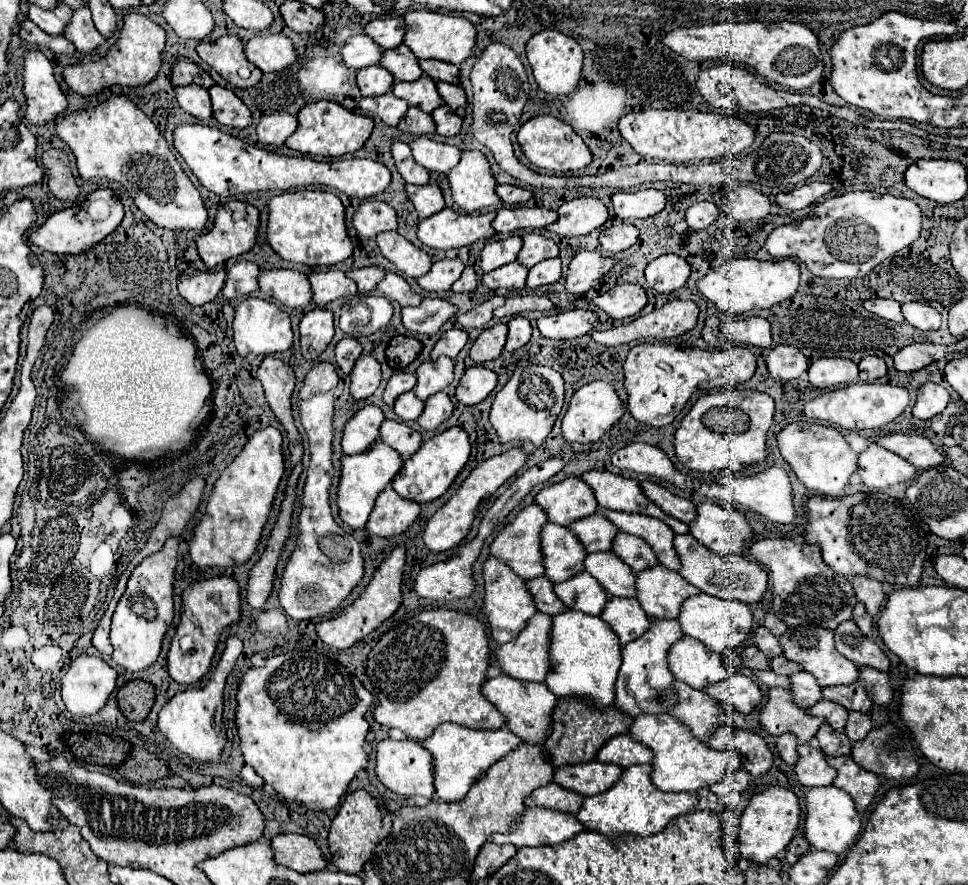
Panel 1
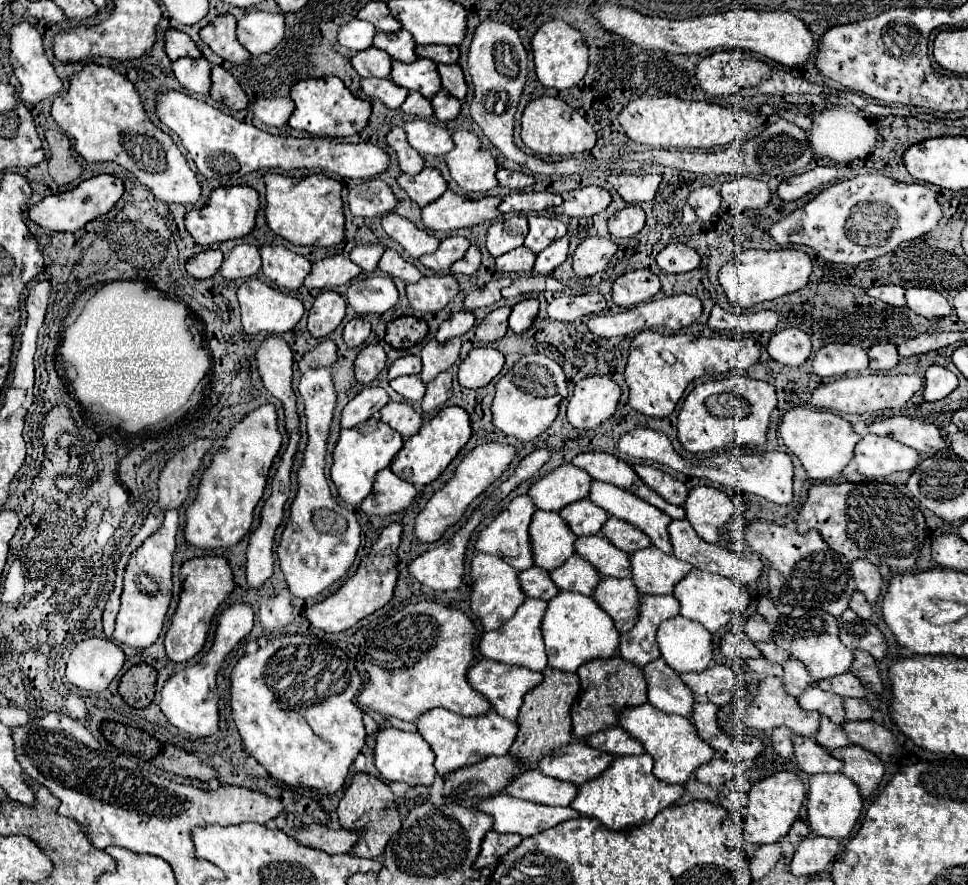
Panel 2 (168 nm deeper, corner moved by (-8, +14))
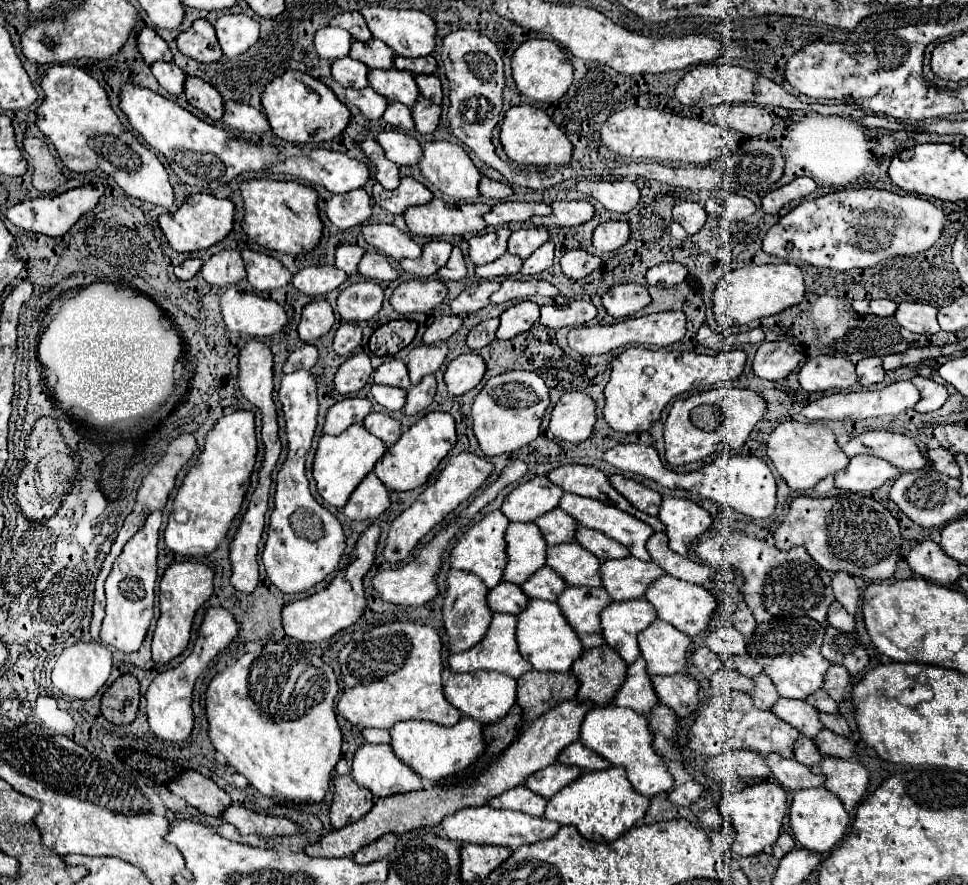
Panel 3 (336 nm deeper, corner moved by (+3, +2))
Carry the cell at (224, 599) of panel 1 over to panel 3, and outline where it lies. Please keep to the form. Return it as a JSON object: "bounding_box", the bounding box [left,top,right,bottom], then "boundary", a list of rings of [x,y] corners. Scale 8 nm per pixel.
{"bounding_box":[152,561,212,663],"boundary":[[[182,561],[182,563],[172,563],[160,581],[160,617],[154,629],[154,639],[152,639],[152,659],[156,663],[168,663],[176,655],[180,655],[188,641],[190,641],[190,629],[192,629],[192,619],[200,605],[208,601],[212,595],[212,569],[204,563],[194,563],[194,561]]]}

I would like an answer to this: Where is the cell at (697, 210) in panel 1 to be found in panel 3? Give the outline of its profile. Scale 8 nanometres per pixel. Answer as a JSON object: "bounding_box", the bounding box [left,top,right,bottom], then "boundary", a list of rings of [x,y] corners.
{"bounding_box":[672,201,706,235],"boundary":[[[682,201],[674,207],[672,219],[676,223],[680,223],[686,229],[686,233],[694,235],[702,229],[702,225],[706,221],[706,211],[702,209],[702,205],[698,205],[694,201]]]}

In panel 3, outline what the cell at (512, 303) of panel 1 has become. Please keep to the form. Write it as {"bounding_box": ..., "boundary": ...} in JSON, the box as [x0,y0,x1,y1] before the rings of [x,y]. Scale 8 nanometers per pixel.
{"bounding_box":[490,279,540,303],"boundary":[[[504,279],[498,293],[490,295],[492,303],[506,303],[506,301],[522,301],[530,295],[540,293],[540,281],[520,281],[520,279]]]}

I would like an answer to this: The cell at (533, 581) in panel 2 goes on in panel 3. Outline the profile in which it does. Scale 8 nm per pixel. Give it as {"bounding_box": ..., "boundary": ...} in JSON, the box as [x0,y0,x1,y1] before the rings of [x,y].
{"bounding_box":[488,581,528,613],"boundary":[[[502,581],[498,587],[490,589],[488,591],[488,607],[494,609],[496,613],[520,613],[526,603],[528,603],[528,597],[524,595],[524,591],[520,587],[514,587],[512,583],[506,583]]]}

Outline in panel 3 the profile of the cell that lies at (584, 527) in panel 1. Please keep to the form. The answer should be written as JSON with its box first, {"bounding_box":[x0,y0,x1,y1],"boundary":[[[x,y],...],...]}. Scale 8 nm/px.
{"bounding_box":[534,507,576,545],"boundary":[[[558,507],[552,509],[550,513],[538,517],[534,523],[542,531],[542,537],[544,537],[544,541],[548,545],[558,545],[558,543],[574,541],[576,521],[568,513],[562,513],[562,509],[558,509]]]}

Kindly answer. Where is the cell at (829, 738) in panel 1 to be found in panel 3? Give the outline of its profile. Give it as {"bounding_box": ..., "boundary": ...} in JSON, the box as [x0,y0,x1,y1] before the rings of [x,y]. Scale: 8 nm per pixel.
{"bounding_box":[794,735,822,767],"boundary":[[[800,735],[796,739],[796,745],[794,745],[794,759],[798,763],[806,765],[806,767],[814,767],[814,765],[818,765],[818,761],[822,759],[822,755],[818,753],[818,749],[816,749],[816,745],[814,745],[812,739]]]}

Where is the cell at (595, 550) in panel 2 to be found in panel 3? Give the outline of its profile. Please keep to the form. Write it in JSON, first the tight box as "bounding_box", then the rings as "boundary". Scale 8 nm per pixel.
{"bounding_box":[546,541,600,587],"boundary":[[[576,541],[548,547],[546,565],[572,587],[600,585],[600,561],[588,549],[582,549],[582,545]]]}

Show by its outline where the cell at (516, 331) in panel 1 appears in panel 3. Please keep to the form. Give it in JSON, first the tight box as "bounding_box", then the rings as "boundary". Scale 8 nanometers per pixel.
{"bounding_box":[496,301,538,339],"boundary":[[[522,301],[508,307],[500,315],[500,327],[496,331],[498,339],[512,339],[524,331],[528,331],[538,321],[538,305],[532,301]]]}

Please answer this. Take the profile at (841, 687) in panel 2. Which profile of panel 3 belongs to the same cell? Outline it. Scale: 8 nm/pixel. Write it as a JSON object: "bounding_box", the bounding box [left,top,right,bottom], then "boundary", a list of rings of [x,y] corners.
{"bounding_box":[806,689,838,713],"boundary":[[[818,689],[814,691],[812,695],[806,697],[806,701],[818,709],[818,711],[824,711],[824,713],[838,713],[838,703],[834,699],[830,699],[830,695],[824,691],[824,689]]]}

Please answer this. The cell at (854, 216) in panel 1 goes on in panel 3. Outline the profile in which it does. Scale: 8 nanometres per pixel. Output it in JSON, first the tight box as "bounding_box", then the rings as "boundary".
{"bounding_box":[762,189,946,271],"boundary":[[[842,189],[802,201],[764,237],[762,249],[780,259],[800,259],[836,271],[874,267],[888,257],[908,257],[930,249],[942,235],[946,215],[926,197],[882,189]]]}

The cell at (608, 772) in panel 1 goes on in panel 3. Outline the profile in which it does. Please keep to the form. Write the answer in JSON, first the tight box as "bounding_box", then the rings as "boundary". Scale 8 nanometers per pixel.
{"bounding_box":[526,763,582,799],"boundary":[[[554,763],[550,767],[544,767],[540,771],[536,771],[534,775],[530,775],[526,779],[526,787],[530,787],[534,793],[542,795],[544,799],[550,799],[552,795],[556,795],[562,787],[566,787],[568,783],[576,781],[582,775],[582,771],[578,767],[570,767],[570,765],[562,765],[562,763]]]}

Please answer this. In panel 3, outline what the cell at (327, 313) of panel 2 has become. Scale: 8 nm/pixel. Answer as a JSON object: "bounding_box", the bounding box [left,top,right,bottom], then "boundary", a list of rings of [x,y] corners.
{"bounding_box":[298,299,334,343],"boundary":[[[314,299],[302,311],[298,323],[298,335],[304,343],[308,343],[326,335],[332,325],[334,325],[334,313],[330,303],[326,299]]]}

